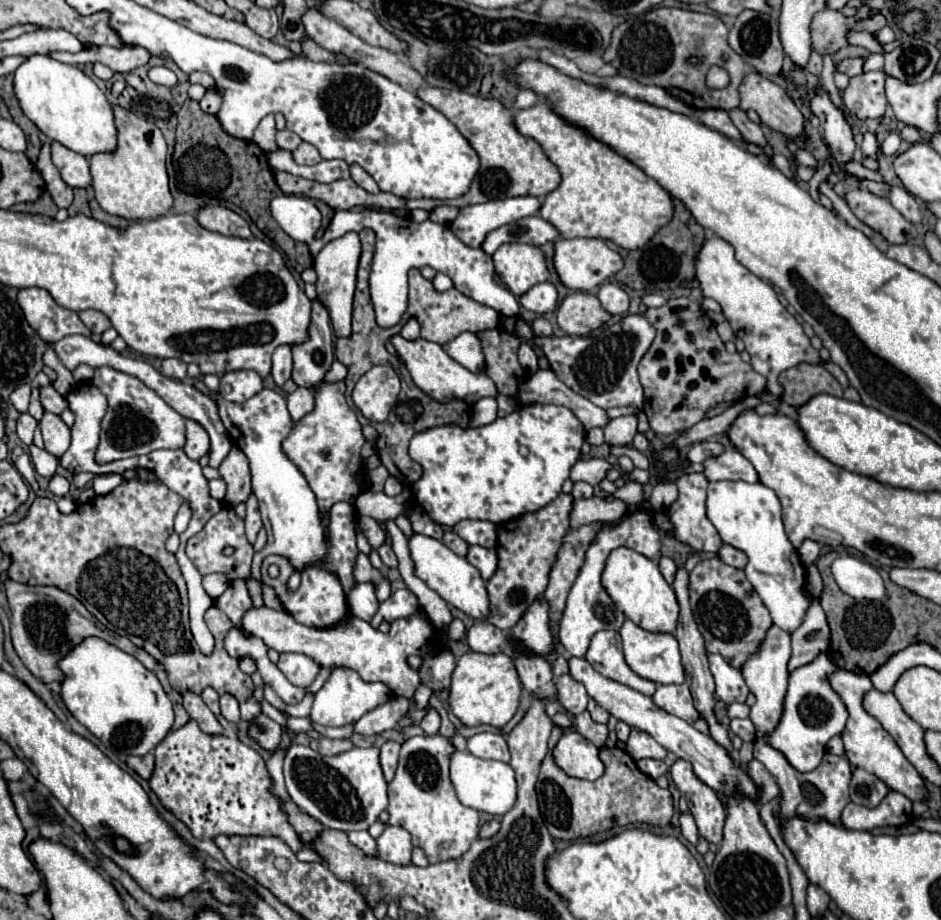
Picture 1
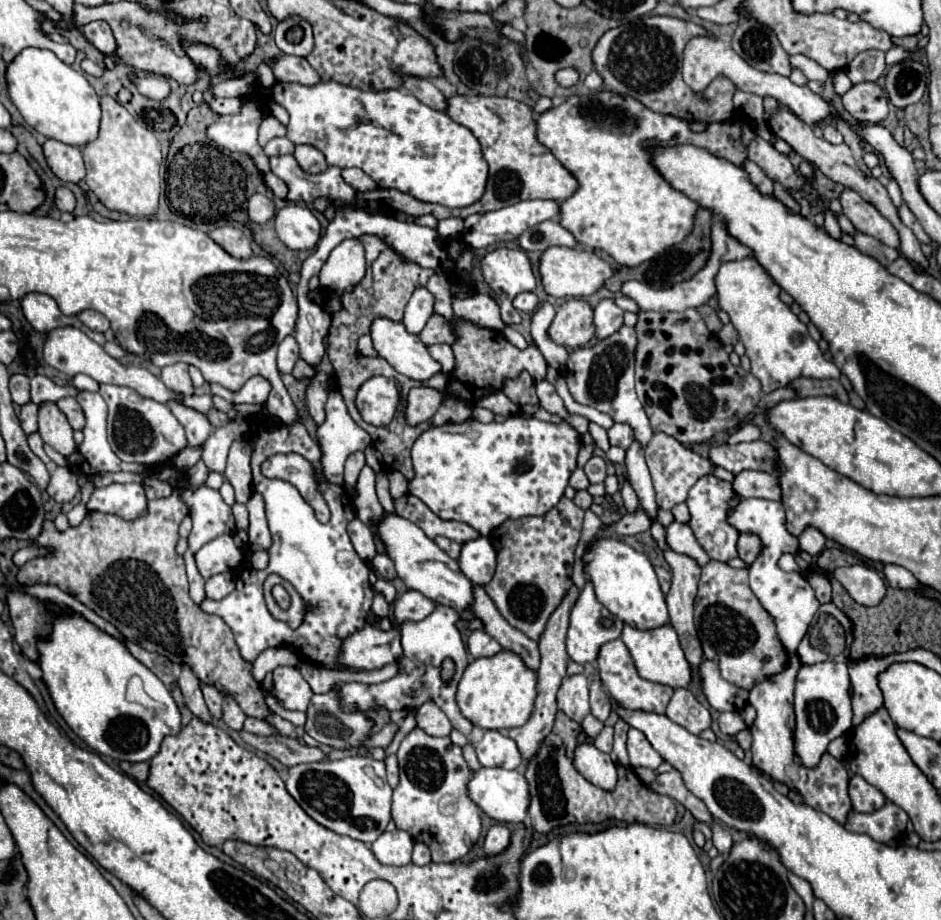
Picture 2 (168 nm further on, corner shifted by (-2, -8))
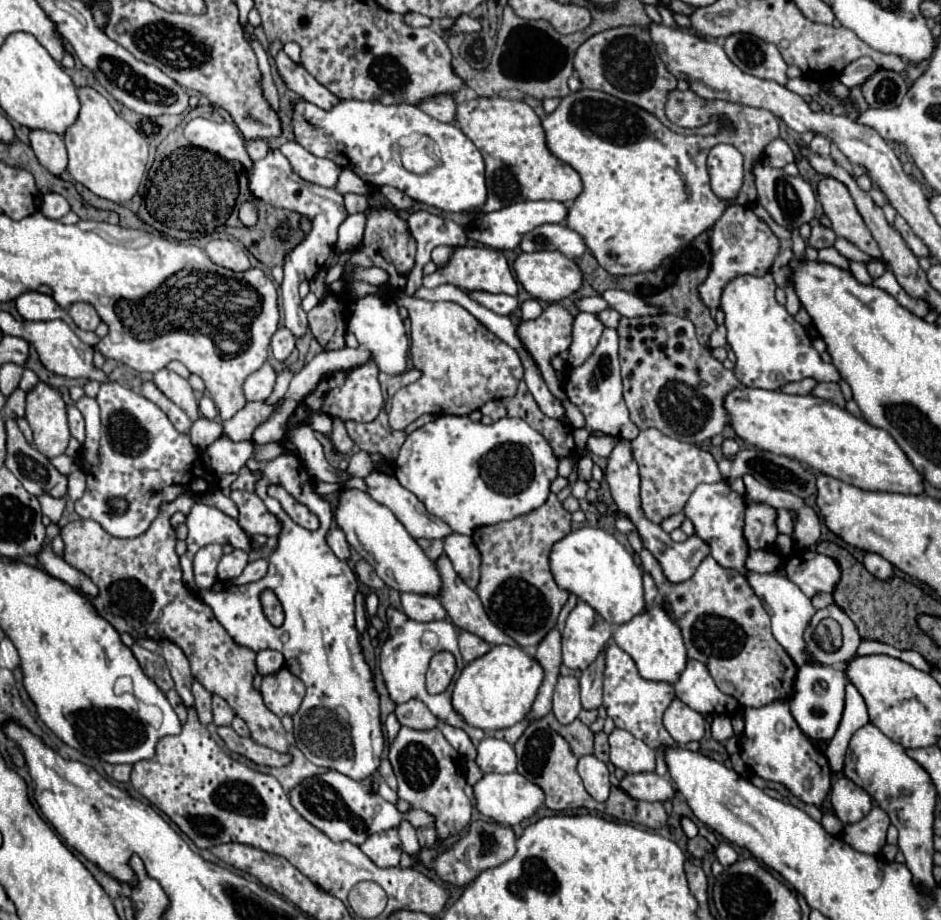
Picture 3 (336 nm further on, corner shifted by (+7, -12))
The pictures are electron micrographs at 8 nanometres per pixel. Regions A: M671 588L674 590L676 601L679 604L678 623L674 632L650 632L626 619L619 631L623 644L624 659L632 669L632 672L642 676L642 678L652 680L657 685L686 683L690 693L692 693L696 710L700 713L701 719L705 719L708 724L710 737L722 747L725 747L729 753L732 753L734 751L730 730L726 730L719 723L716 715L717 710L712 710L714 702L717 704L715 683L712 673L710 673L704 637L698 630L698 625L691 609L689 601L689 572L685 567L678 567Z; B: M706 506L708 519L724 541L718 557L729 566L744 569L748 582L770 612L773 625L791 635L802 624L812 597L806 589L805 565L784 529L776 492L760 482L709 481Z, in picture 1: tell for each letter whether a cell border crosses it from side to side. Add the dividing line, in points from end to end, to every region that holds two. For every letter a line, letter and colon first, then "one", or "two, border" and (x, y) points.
A: two, border (673, 632), (673, 636), (678, 643), (685, 682)
B: two, border (724, 543), (737, 547), (746, 555), (747, 561), (744, 569)

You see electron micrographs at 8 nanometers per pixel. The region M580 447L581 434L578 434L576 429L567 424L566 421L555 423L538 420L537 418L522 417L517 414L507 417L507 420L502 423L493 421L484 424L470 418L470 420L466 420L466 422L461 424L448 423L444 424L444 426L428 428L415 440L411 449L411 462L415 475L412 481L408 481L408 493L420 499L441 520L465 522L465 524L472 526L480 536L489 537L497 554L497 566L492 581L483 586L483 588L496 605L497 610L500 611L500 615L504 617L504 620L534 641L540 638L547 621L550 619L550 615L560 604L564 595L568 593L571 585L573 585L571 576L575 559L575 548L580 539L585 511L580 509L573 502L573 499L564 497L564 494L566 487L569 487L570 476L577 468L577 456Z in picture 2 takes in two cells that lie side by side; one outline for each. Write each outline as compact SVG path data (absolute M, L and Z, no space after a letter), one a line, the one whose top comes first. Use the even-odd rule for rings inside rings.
M521 415L507 417L505 422L490 422L484 424L470 418L461 424L448 423L440 427L428 428L424 433L415 440L412 445L412 465L414 468L414 479L408 481L408 493L430 508L431 512L436 514L441 520L453 520L455 522L465 522L483 537L489 537L492 531L502 525L506 520L518 519L531 516L544 516L558 504L558 501L564 497L566 487L569 487L570 476L577 468L577 456L581 447L581 434L572 428L566 421L559 423L538 420L537 418L527 418Z
M562 497L556 506L544 516L531 516L506 520L489 536L497 554L497 566L492 581L483 586L488 597L496 605L500 615L510 626L526 634L531 640L537 641L550 615L560 604L572 583L572 571L575 559L575 548L579 542L585 511L580 509L573 499Z

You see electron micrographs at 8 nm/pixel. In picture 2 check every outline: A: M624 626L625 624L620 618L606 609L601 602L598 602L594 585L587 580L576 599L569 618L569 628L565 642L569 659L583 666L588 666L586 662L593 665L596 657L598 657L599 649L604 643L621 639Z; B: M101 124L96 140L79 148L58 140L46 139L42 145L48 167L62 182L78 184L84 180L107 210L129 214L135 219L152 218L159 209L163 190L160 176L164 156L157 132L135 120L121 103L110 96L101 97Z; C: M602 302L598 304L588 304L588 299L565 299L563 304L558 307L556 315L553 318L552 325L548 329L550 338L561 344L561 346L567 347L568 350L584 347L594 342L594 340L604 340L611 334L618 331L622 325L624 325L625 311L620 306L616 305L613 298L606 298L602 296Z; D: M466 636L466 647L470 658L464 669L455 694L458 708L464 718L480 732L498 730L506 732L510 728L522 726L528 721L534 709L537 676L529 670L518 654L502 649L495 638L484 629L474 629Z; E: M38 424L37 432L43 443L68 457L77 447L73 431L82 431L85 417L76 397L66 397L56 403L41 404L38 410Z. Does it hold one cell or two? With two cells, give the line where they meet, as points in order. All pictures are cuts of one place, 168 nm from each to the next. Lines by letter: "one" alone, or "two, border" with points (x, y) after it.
A: one
B: two, border (81, 148), (85, 168), (84, 179)
C: two, border (593, 306), (592, 320), (595, 326), (595, 339)
D: two, border (503, 649), (493, 655), (472, 659)
E: two, border (55, 403), (65, 417), (73, 430)

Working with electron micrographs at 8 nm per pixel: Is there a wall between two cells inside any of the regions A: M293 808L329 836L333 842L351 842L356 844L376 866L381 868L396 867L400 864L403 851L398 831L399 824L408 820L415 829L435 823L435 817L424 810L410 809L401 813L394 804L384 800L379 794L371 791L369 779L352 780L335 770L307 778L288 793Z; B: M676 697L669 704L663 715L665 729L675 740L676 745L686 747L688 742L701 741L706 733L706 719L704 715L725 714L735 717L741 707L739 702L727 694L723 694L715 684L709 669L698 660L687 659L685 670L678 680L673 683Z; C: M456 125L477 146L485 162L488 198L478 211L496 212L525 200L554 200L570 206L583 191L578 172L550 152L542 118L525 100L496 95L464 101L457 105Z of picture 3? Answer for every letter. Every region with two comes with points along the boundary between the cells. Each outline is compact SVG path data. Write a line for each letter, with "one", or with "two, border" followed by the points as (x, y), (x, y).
A: two, border (395, 829), (390, 827), (373, 833), (359, 846)
B: two, border (676, 698), (690, 706), (703, 715)
C: one

